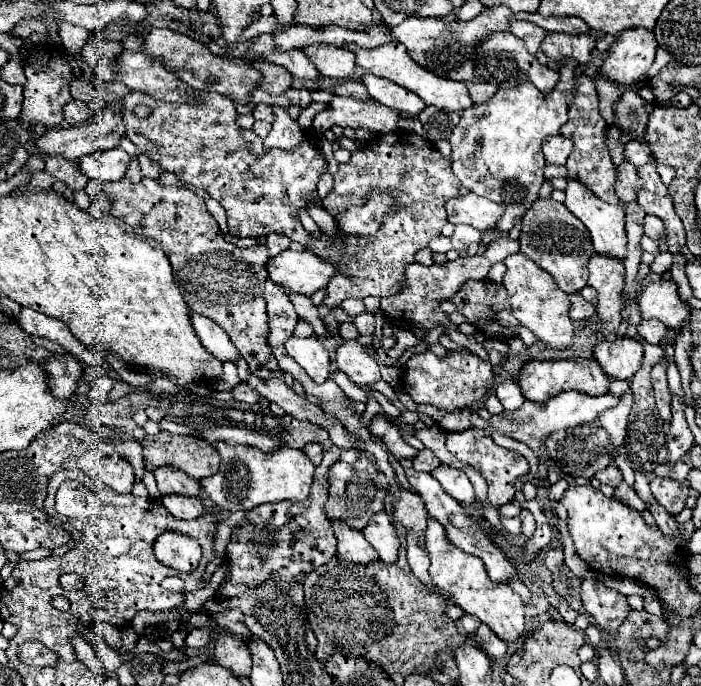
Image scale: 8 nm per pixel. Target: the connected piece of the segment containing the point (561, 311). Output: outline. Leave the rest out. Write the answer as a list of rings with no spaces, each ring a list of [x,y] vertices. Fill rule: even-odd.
[[[522,252],[508,256],[504,260],[504,264],[508,266],[508,272],[504,274],[502,284],[508,290],[512,310],[516,314],[516,318],[520,320],[520,324],[530,328],[538,336],[538,340],[542,340],[546,346],[568,348],[572,344],[572,336],[574,336],[572,320],[568,316],[568,310],[570,310],[568,294],[562,292],[554,284],[554,278],[546,270],[540,270],[536,264],[532,264],[532,260],[528,256],[522,256]]]

